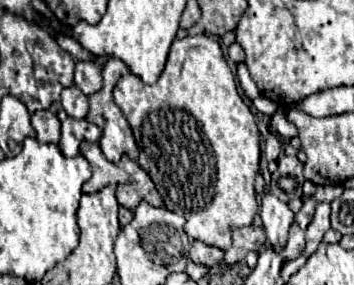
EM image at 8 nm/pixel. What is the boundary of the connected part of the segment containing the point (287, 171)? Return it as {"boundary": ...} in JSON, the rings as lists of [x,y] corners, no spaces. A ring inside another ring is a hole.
{"boundary":[[[279,155],[279,159],[277,159],[277,165],[279,165],[279,169],[277,169],[277,173],[275,173],[275,179],[281,179],[281,177],[287,177],[287,175],[291,175],[291,177],[295,177],[297,179],[297,183],[299,185],[303,185],[303,165],[299,163],[299,159],[297,157],[287,157],[287,155]]]}

